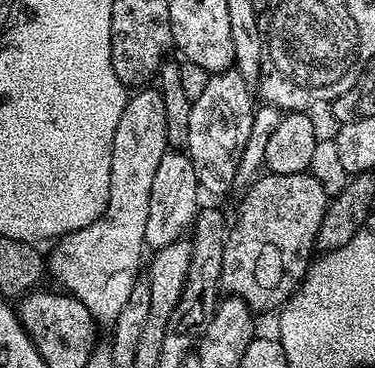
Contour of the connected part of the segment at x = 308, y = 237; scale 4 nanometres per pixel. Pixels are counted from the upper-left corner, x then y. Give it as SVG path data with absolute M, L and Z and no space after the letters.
M308 171L295 175L266 172L244 191L237 226L230 228L229 240L225 242L221 287L254 311L277 311L296 293L309 272L319 223L323 223L331 197L323 191L323 183Z

